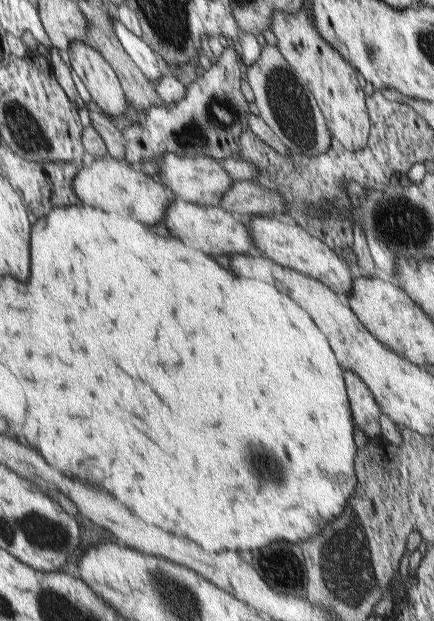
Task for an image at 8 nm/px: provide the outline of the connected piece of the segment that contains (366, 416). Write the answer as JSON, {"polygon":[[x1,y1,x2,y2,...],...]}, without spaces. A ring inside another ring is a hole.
{"polygon":[[345,370,345,380,348,390,350,390,349,398,352,405,353,420,357,423,358,429,372,441,376,436,382,436,380,409,372,392,368,390,368,386,362,382,362,378,358,374,354,374,352,370]]}

